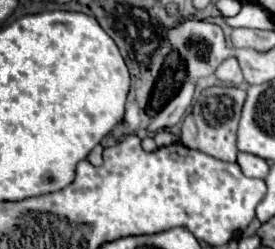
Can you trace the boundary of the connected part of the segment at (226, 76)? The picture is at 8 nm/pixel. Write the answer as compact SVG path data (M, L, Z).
M226 59L226 61L214 71L214 75L216 75L220 81L230 83L230 85L242 85L242 83L244 83L242 71L240 71L236 59Z

